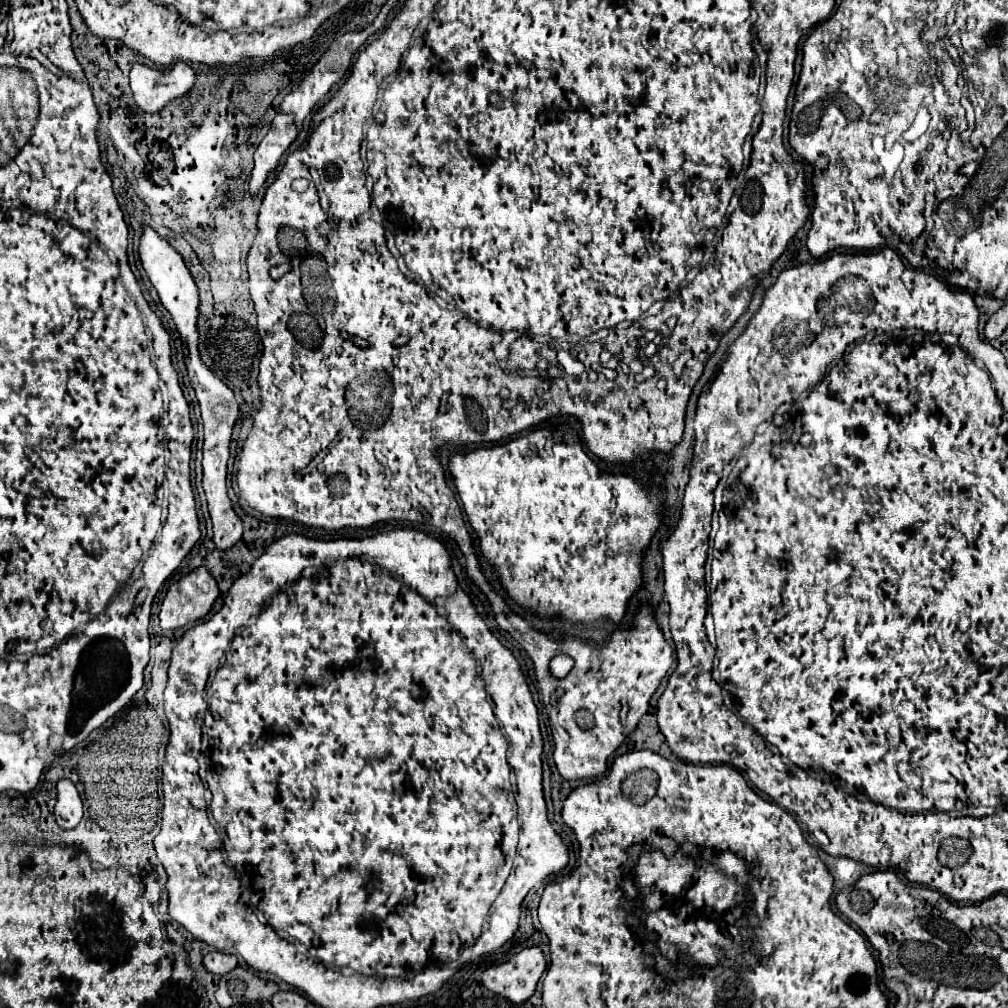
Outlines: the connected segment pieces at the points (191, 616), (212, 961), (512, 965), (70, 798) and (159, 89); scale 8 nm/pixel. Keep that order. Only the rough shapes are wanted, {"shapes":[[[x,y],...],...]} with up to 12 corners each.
{"shapes":[[[206,568],[170,586],[160,610],[168,632],[202,620],[220,590]],[[224,952],[204,956],[208,972],[222,976],[236,968],[236,956]],[[530,946],[488,966],[482,984],[520,1004],[546,970],[544,952]],[[60,780],[54,816],[64,830],[82,820],[82,800],[70,780]],[[134,64],[130,88],[144,112],[158,112],[194,84],[194,70]]]}

